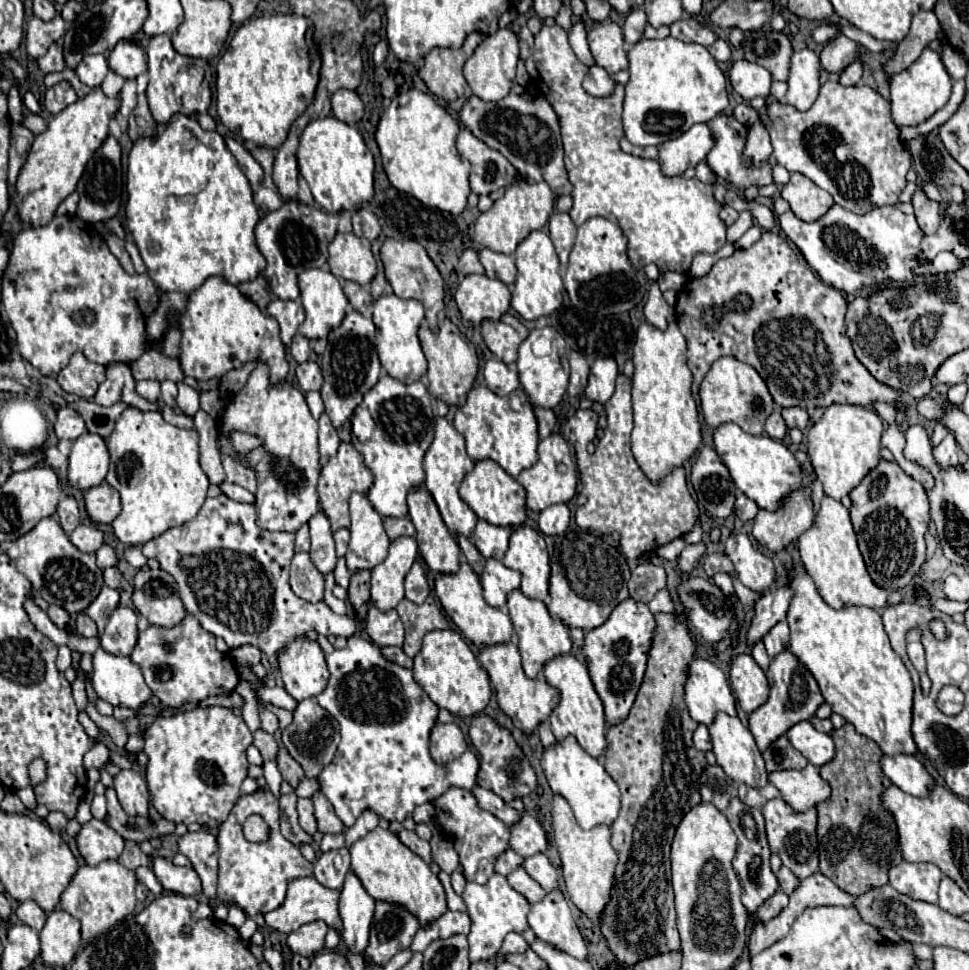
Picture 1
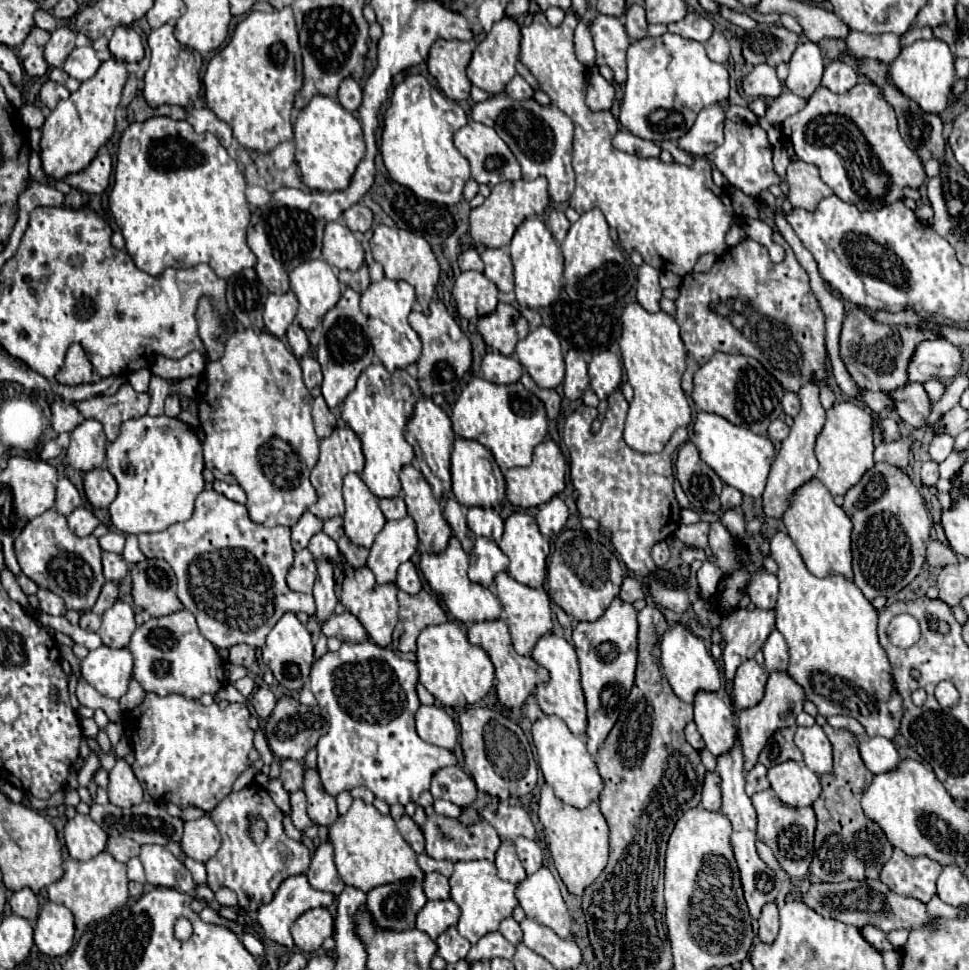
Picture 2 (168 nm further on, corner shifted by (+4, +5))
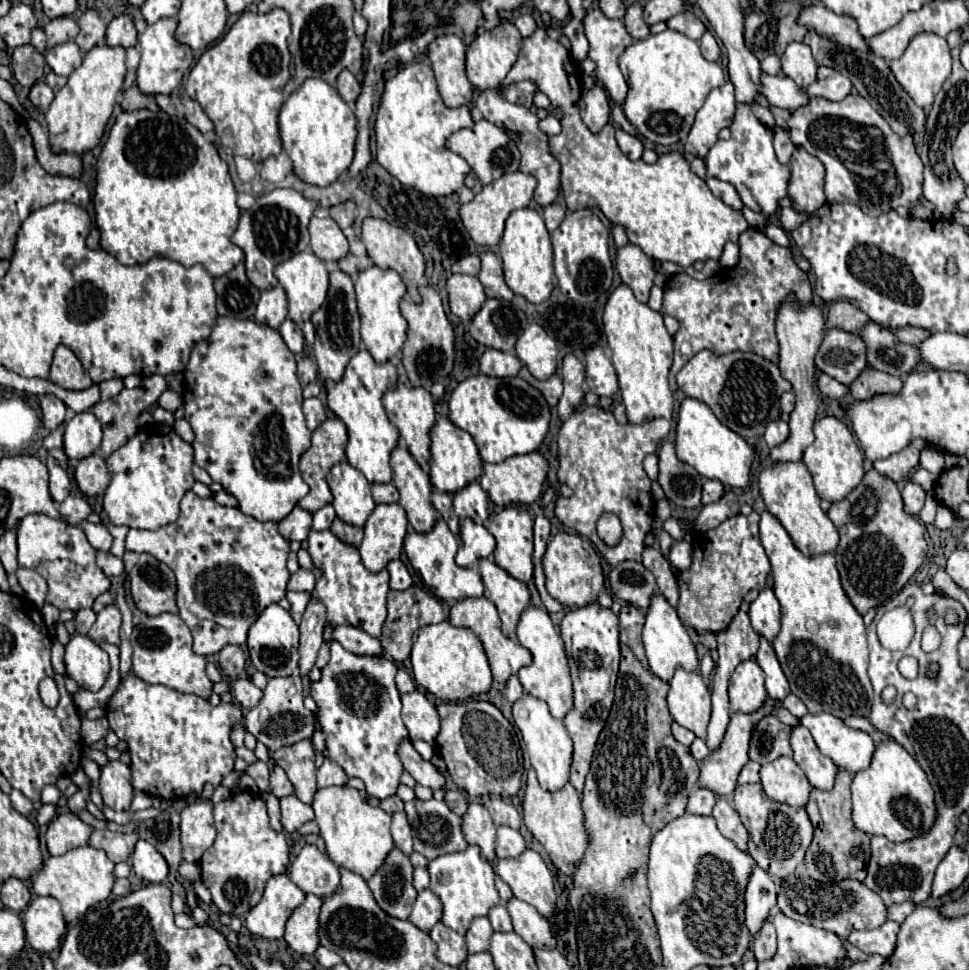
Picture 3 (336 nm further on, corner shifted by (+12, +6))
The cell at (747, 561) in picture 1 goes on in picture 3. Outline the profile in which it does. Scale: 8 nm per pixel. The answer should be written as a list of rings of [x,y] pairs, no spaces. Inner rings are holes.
[[[765,588],[763,592],[759,592],[757,600],[751,602],[749,618],[751,618],[753,630],[759,636],[773,642],[773,638],[777,636],[777,632],[781,628],[781,612],[779,612],[779,604],[777,604],[777,598],[773,596],[771,588]]]

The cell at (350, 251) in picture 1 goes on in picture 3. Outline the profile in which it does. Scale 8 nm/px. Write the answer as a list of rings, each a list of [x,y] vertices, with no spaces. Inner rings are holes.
[[[313,216],[309,222],[311,250],[321,260],[339,260],[349,254],[349,242],[343,236],[341,228],[329,218]]]

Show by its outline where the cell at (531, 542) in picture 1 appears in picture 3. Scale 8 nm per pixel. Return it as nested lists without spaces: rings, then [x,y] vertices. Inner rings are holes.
[[[507,506],[489,522],[497,546],[495,562],[521,582],[533,580],[533,516],[523,506]]]

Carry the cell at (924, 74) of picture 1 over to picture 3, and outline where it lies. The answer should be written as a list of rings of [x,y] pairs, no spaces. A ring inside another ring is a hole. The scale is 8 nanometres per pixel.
[[[917,34],[913,36],[911,44],[905,48],[903,56],[891,62],[891,70],[897,78],[897,82],[905,88],[905,92],[915,100],[917,106],[923,110],[929,110],[933,106],[933,96],[941,90],[941,84],[949,78],[951,72],[951,50],[947,46],[947,40],[937,34]]]

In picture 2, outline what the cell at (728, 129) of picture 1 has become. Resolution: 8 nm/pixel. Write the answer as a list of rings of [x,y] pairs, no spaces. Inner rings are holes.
[[[731,119],[725,121],[725,143],[711,151],[707,159],[723,173],[723,177],[743,193],[757,197],[761,191],[765,191],[769,185],[779,183],[781,179],[773,171],[771,163],[771,145],[767,141],[767,135],[763,129],[757,129],[757,125],[743,125],[733,123]]]

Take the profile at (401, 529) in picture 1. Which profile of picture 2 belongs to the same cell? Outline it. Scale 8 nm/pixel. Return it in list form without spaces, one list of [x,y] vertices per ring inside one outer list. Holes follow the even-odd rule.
[[[395,497],[395,499],[381,499],[379,507],[381,507],[381,511],[383,511],[387,521],[399,521],[399,519],[403,519],[407,515],[405,501],[399,499],[399,497]]]

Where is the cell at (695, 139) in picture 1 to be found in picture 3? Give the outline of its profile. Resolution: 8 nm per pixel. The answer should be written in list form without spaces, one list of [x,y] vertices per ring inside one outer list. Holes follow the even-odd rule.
[[[725,82],[721,88],[715,88],[703,108],[697,112],[695,124],[689,132],[685,152],[697,158],[705,158],[709,148],[717,142],[717,134],[721,128],[727,128],[735,118],[735,94],[733,84]]]

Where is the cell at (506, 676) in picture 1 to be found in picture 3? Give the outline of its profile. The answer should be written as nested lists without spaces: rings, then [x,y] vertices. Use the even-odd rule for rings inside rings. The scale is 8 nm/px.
[[[485,596],[481,598],[463,598],[463,600],[457,600],[451,610],[449,610],[449,620],[453,626],[467,626],[475,632],[475,636],[481,640],[483,648],[485,648],[485,654],[489,658],[489,664],[491,664],[491,672],[493,672],[493,678],[497,682],[507,682],[511,674],[519,672],[519,668],[523,666],[529,666],[531,664],[531,652],[527,648],[523,648],[517,640],[511,640],[507,638],[503,632],[501,632],[501,620],[499,620],[499,614],[497,614],[497,608],[493,606],[491,600],[487,600]]]

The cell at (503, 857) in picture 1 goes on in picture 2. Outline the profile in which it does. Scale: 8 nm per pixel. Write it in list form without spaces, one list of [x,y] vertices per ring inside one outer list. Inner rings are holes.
[[[433,813],[431,817],[427,817],[423,833],[425,833],[425,841],[427,841],[425,853],[431,855],[433,859],[447,859],[447,861],[453,861],[453,863],[473,861],[473,859],[495,861],[495,853],[501,845],[501,839],[499,839],[497,831],[485,819],[481,819],[479,823],[471,825],[471,827],[463,827],[457,819]]]

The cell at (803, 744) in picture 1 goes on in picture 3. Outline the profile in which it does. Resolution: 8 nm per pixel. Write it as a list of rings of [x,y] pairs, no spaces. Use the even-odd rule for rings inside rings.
[[[795,726],[791,736],[791,748],[793,748],[793,760],[799,764],[799,768],[805,772],[813,788],[819,790],[831,790],[833,782],[837,778],[837,766],[833,760],[823,756],[813,742],[811,732],[805,726]]]

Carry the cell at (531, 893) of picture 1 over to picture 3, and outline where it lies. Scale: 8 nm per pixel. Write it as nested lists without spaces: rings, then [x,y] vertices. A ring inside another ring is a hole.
[[[469,802],[465,814],[461,816],[463,836],[469,844],[477,844],[483,850],[483,856],[493,862],[495,858],[495,824],[487,808],[479,802]]]

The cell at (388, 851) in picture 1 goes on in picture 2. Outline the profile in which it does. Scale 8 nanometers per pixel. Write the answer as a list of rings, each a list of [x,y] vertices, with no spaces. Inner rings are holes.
[[[355,799],[347,815],[339,817],[329,827],[329,843],[335,847],[335,865],[345,885],[357,887],[365,893],[379,885],[423,881],[425,877],[415,851],[401,837],[391,815],[381,815],[373,805],[367,805],[361,799]]]

